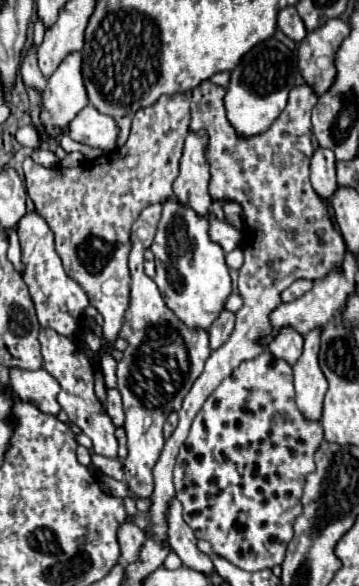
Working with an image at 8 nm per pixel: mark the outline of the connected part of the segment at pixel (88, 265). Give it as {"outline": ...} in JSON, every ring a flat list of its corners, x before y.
{"outline":[[177,93,173,97,161,97,153,107,139,109,133,115,131,135,127,143,99,159,83,161,83,167,49,169,33,163,31,157,23,161,27,193,33,199,37,213,47,221,47,225,55,233,55,249,63,261,65,273,81,285,81,289,89,297,91,307,95,307,103,315,103,337,109,341,109,345,113,345,113,341,117,339,117,333,123,325,125,309,129,305,129,229,147,205,165,203,171,197,171,185,179,175,179,157,183,155,183,141,189,135,189,123,189,97,185,93]]}

